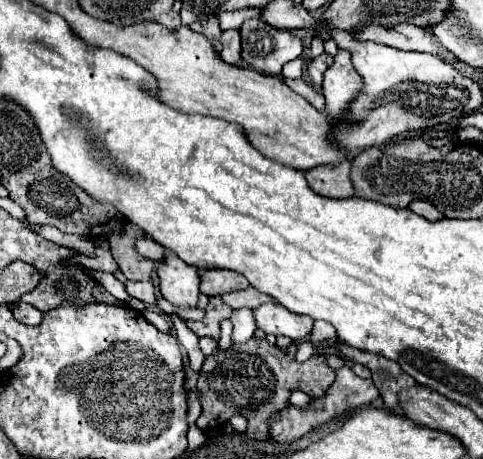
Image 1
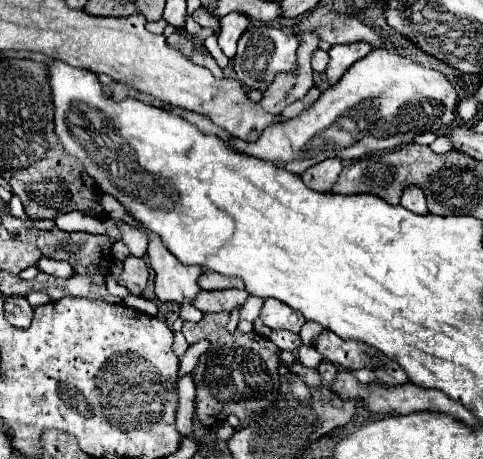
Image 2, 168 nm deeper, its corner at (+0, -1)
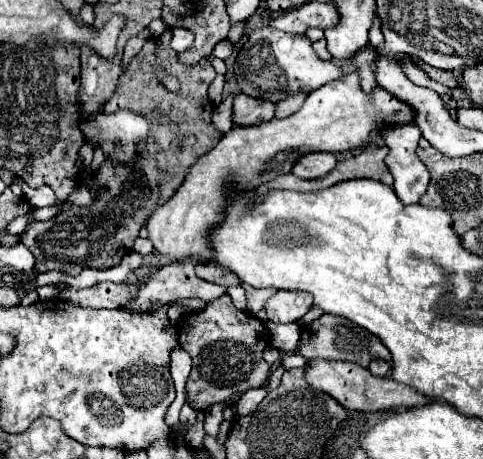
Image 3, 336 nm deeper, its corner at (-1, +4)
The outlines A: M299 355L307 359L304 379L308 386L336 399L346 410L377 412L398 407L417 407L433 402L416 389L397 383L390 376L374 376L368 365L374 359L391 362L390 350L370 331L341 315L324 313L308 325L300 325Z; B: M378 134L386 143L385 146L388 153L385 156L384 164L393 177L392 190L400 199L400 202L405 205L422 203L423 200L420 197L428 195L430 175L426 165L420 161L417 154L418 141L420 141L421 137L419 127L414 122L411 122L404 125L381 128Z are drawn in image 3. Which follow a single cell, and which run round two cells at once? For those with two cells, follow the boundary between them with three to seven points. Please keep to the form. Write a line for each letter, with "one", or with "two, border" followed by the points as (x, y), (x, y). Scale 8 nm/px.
A: two, border (307, 360), (315, 357), (349, 360), (367, 368)
B: one

